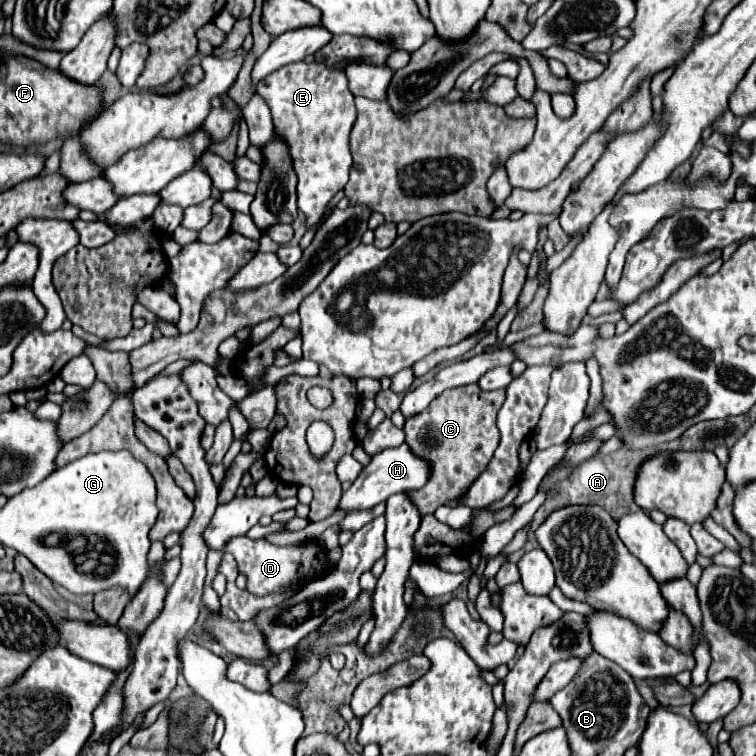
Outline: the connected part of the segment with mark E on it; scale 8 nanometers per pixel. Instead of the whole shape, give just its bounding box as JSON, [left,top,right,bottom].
[255,61,357,227]

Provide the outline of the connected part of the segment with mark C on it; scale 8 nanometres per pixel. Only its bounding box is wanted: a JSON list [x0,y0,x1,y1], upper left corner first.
[405,385,505,515]

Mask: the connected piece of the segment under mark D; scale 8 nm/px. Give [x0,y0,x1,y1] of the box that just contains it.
[225,535,329,595]

